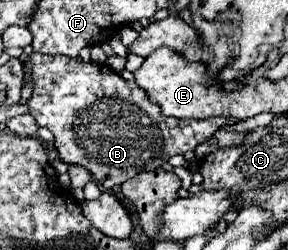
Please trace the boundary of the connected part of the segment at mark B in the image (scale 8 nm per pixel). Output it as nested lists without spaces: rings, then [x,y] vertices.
[[[31,54],[31,70],[33,70],[33,96],[27,106],[31,108],[31,116],[39,126],[45,126],[55,136],[55,146],[59,158],[65,164],[83,164],[107,192],[133,178],[143,170],[161,168],[175,154],[193,152],[201,142],[209,140],[213,132],[213,120],[179,120],[167,118],[159,110],[157,104],[149,102],[145,90],[139,90],[135,82],[123,80],[113,68],[97,62],[83,62],[81,58],[63,58],[49,54]]]

